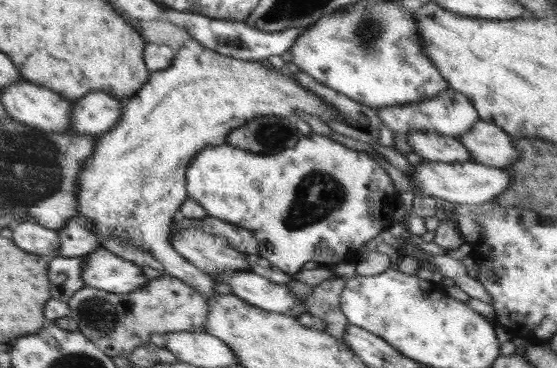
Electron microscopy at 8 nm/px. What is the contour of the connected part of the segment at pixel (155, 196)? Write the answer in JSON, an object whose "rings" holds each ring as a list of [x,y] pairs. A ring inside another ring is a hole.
{"rings":[[[191,37],[175,54],[172,64],[161,71],[150,73],[146,88],[142,87],[129,99],[123,108],[122,118],[113,129],[98,136],[96,150],[80,172],[80,194],[78,194],[78,215],[93,220],[98,242],[102,245],[109,238],[135,244],[154,257],[170,276],[189,284],[206,298],[215,297],[212,275],[186,261],[171,245],[171,225],[182,203],[189,197],[186,192],[185,170],[203,148],[220,146],[230,132],[244,126],[257,116],[280,116],[294,120],[307,113],[317,116],[323,122],[342,122],[333,104],[327,104],[321,96],[306,90],[291,75],[284,75],[273,66],[268,68],[256,61],[244,61],[223,56],[204,47]]]}

